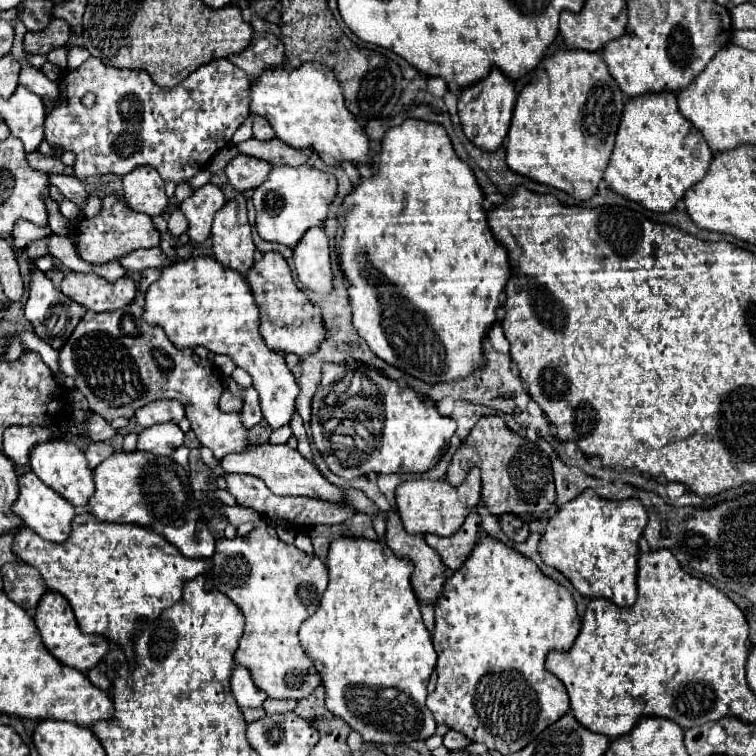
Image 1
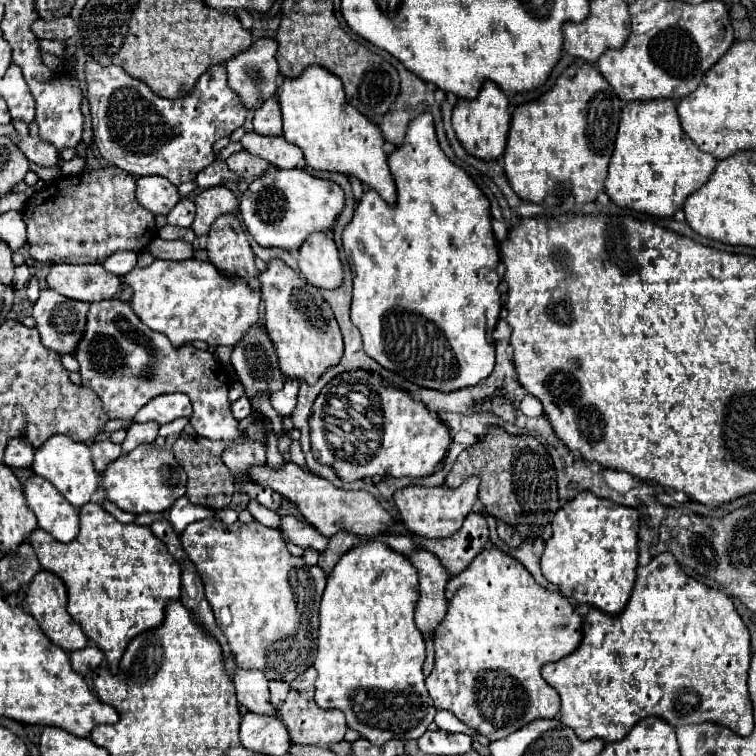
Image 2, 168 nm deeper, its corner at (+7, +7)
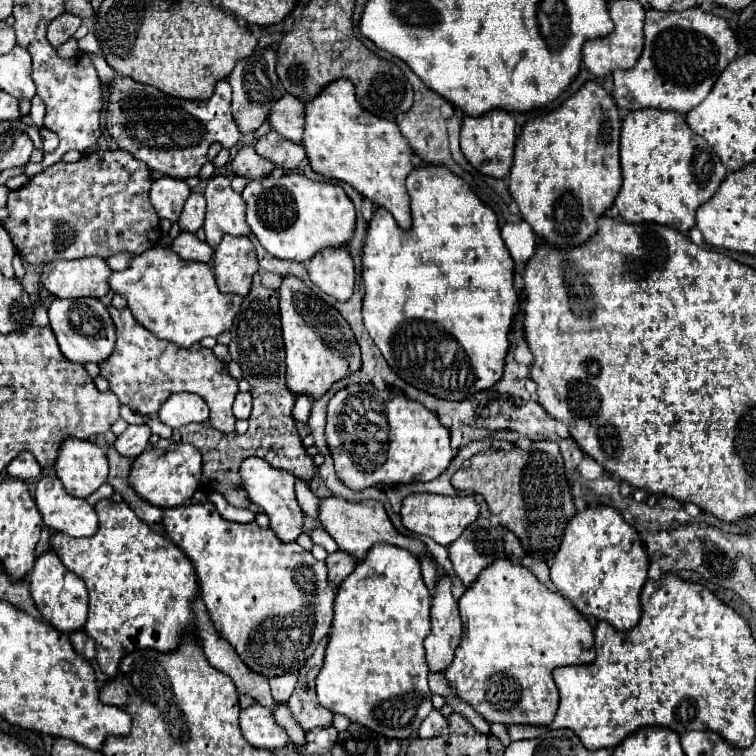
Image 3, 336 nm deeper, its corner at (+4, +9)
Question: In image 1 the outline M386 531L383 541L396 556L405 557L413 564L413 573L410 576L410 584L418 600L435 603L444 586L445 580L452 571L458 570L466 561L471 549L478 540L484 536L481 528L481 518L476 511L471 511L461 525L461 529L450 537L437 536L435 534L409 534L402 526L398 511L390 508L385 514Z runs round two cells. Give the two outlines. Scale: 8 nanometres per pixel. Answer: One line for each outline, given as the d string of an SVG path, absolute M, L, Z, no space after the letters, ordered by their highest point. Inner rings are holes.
M390 508L385 514L386 531L383 541L396 556L405 557L413 564L413 573L410 576L410 584L418 600L423 602L435 603L435 599L439 596L444 586L445 580L450 575L450 569L446 568L436 550L433 550L429 544L425 543L425 537L422 534L409 534L402 526L398 511Z
M471 511L463 521L461 529L452 536L442 537L428 533L424 537L425 543L436 550L446 568L452 572L462 566L471 553L471 549L484 534L479 514L476 511Z

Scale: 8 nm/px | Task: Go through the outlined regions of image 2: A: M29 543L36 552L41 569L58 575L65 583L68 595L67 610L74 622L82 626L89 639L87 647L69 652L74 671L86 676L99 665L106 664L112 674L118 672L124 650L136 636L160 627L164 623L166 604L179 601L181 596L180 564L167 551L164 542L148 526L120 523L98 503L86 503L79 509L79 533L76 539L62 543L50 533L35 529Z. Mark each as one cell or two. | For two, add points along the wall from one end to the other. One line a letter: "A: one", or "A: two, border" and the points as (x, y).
A: two, border (89, 642), (93, 642), (103, 653), (104, 663)

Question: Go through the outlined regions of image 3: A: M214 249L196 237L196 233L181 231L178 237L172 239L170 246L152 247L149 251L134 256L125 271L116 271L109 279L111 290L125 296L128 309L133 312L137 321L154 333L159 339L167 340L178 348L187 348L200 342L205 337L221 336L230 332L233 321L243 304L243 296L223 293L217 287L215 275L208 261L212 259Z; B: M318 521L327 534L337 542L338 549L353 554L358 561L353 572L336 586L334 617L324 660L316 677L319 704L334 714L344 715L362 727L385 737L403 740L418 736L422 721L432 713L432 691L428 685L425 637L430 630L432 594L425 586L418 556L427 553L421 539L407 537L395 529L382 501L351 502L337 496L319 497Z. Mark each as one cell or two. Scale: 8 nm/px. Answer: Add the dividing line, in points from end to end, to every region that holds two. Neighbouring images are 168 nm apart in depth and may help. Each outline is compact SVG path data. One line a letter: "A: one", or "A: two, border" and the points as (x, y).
A: two, border (169, 248), (182, 258), (207, 263)
B: two, border (417, 556), (405, 548), (387, 542), (377, 542), (358, 560)

